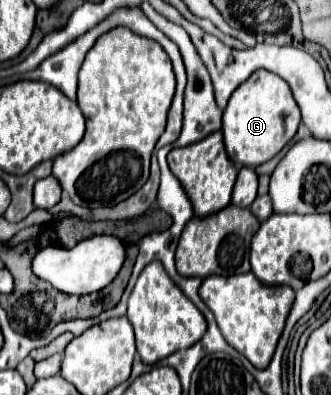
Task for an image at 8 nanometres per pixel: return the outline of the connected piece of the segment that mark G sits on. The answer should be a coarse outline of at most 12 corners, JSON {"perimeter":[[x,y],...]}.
{"perimeter":[[256,70],[222,116],[228,158],[256,168],[296,134],[286,82]]}

